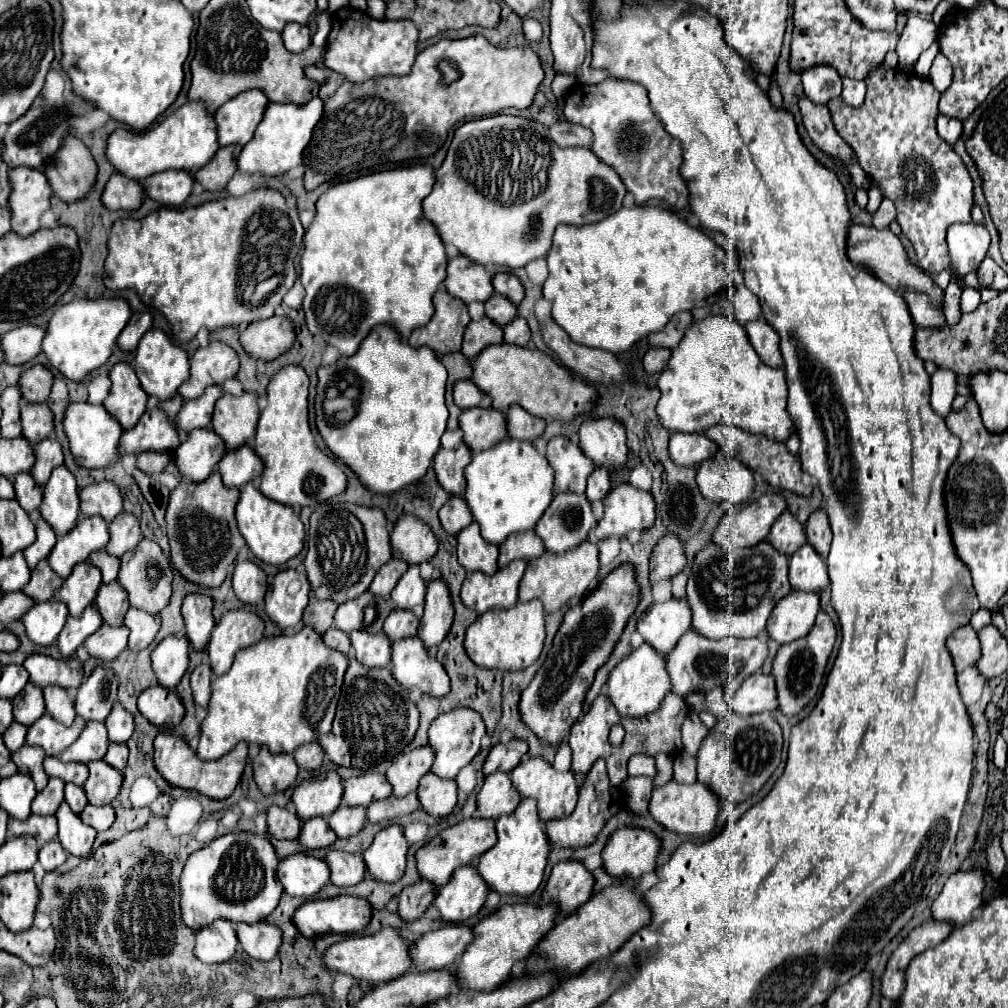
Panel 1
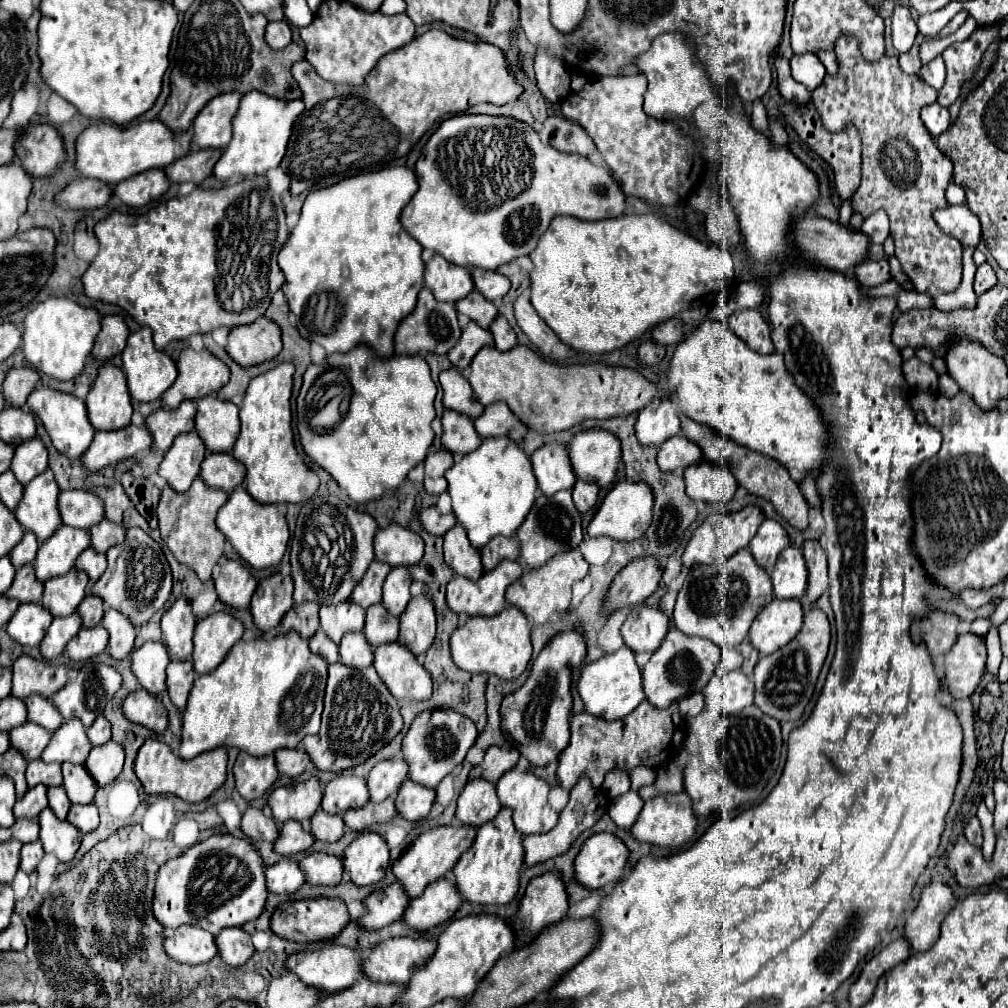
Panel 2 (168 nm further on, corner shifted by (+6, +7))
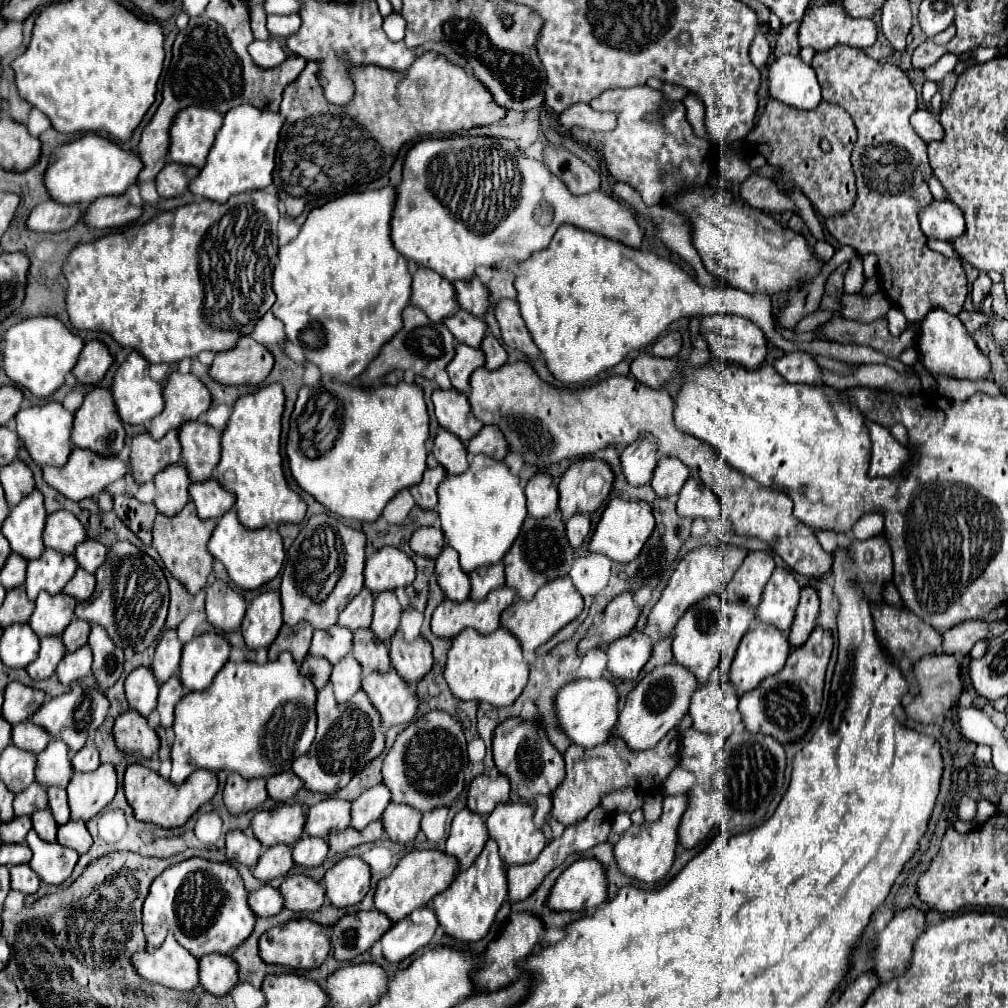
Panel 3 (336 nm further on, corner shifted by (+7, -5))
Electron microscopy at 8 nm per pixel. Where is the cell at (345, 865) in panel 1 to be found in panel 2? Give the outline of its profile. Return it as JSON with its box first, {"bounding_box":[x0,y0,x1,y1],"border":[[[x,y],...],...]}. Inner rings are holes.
{"bounding_box":[299,853,343,885],"border":[[[311,853],[299,861],[309,885],[337,885],[343,877],[343,863],[339,857],[327,853]]]}

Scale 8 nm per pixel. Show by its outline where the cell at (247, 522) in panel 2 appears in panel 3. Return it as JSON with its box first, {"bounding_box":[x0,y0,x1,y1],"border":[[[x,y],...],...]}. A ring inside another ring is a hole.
{"bounding_box":[208,509,284,589],"border":[[[230,509],[218,519],[218,525],[210,537],[208,551],[214,555],[214,559],[220,559],[230,575],[230,579],[240,589],[258,589],[260,585],[272,581],[284,563],[284,545],[282,537],[274,527],[262,527],[262,529],[246,529],[240,525],[236,517],[236,509]]]}

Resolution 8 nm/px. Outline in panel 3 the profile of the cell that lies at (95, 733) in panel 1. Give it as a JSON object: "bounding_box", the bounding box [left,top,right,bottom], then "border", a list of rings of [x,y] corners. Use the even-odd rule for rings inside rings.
{"bounding_box":[36,739,74,787],"border":[[[52,739],[48,747],[38,755],[36,781],[44,787],[52,787],[52,785],[66,787],[72,775],[74,769],[72,769],[68,745],[60,739]]]}

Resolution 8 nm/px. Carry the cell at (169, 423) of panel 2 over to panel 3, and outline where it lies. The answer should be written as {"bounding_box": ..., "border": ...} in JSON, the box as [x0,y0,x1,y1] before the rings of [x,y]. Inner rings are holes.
{"bounding_box":[130,429,180,485],"border":[[[172,429],[162,439],[154,439],[148,431],[136,435],[130,453],[130,471],[136,483],[142,485],[154,479],[164,467],[180,461],[180,449],[178,429]]]}

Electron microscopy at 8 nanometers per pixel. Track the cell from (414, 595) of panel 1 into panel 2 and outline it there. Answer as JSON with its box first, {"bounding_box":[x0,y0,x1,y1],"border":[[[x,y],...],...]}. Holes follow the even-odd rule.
{"bounding_box":[383,567,411,617],"border":[[[407,567],[391,569],[383,583],[383,605],[395,617],[399,617],[405,611],[405,607],[411,599],[409,585],[411,585],[411,575],[409,575]]]}

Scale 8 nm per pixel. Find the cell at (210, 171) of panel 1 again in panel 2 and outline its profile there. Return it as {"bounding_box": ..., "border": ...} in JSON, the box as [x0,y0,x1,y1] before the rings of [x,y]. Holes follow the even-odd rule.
{"bounding_box":[163,149,221,185],"border":[[[191,149],[187,155],[179,157],[177,161],[163,167],[165,175],[173,183],[185,183],[191,181],[199,185],[203,179],[207,179],[213,171],[215,161],[221,157],[219,149]]]}

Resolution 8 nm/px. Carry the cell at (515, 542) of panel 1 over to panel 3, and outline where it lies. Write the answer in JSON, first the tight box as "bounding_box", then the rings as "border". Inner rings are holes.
{"bounding_box":[470,563,506,601],"border":[[[494,563],[494,565],[488,565],[488,567],[482,567],[482,569],[476,569],[470,573],[470,579],[472,579],[472,593],[470,593],[470,599],[474,601],[480,601],[484,599],[492,589],[498,589],[502,587],[506,581],[504,581],[504,563]]]}

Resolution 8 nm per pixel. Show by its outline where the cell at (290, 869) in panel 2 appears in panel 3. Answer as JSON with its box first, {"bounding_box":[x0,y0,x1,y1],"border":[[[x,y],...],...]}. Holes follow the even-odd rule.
{"bounding_box":[248,885,284,917],"border":[[[262,885],[258,891],[252,891],[248,895],[248,903],[252,905],[256,917],[272,917],[284,909],[284,897],[280,889],[272,885]]]}

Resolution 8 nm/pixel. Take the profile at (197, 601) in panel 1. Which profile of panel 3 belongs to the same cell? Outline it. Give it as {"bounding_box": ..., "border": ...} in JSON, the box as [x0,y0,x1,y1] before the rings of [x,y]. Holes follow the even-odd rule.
{"bounding_box":[152,629,184,683],"border":[[[166,629],[156,645],[156,655],[152,663],[152,671],[160,683],[168,681],[172,675],[178,673],[182,647],[184,643],[178,639],[176,629]]]}

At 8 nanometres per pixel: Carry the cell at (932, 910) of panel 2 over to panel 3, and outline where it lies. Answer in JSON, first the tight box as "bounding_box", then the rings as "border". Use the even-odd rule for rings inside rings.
{"bounding_box":[874,907,926,983],"border":[[[906,907],[894,913],[892,921],[876,939],[874,971],[880,977],[880,983],[888,983],[892,977],[898,977],[908,969],[914,943],[926,927],[926,911],[918,907]]]}

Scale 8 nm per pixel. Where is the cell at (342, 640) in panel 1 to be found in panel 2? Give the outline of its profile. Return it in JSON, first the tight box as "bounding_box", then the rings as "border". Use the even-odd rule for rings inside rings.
{"bounding_box":[309,631,339,663],"border":[[[317,631],[311,639],[309,639],[309,649],[321,657],[325,657],[327,663],[337,663],[339,661],[339,647],[323,633]]]}

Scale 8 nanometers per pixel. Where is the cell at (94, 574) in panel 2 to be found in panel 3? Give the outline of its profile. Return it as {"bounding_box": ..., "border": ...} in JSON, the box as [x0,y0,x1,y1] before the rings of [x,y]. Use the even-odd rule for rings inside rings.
{"bounding_box":[64,569,96,601],"border":[[[78,569],[76,575],[64,587],[64,593],[76,597],[78,601],[84,601],[84,599],[92,597],[94,587],[96,587],[96,577],[92,573],[86,573],[84,569]]]}

